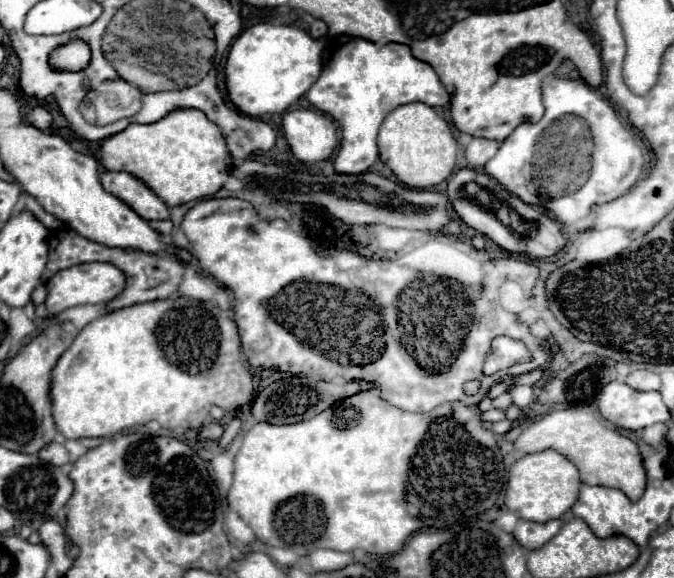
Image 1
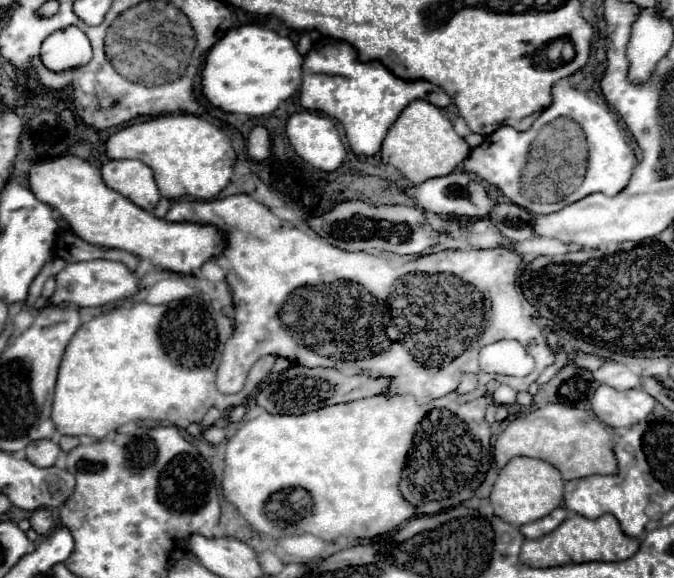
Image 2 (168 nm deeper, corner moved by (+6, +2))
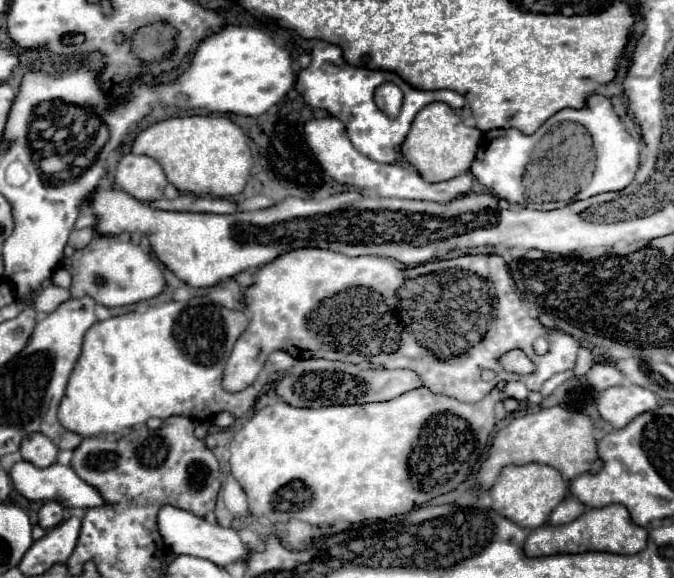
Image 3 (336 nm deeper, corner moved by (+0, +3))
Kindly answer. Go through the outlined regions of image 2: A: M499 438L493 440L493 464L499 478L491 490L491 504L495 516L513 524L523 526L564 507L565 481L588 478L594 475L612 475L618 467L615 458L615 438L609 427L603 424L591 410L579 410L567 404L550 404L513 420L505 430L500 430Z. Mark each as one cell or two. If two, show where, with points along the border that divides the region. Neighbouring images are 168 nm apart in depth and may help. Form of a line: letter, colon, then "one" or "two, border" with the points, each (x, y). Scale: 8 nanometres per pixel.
A: two, border (497, 470), (515, 455), (527, 455), (544, 459), (551, 463), (561, 474), (564, 481)

